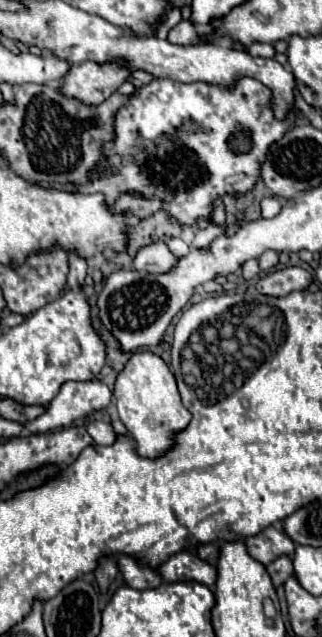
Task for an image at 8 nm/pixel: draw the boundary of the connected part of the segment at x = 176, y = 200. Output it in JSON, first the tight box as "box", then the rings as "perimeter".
{"box":[77,77,295,227],"perimeter":[[[249,77],[239,79],[233,89],[153,79],[115,115],[117,139],[105,145],[111,177],[91,179],[77,189],[103,193],[107,205],[113,205],[123,191],[139,191],[163,199],[163,209],[171,217],[195,227],[197,217],[209,219],[213,199],[225,193],[247,193],[255,185],[267,147],[295,123],[293,115],[275,119],[269,105],[271,91]]]}

